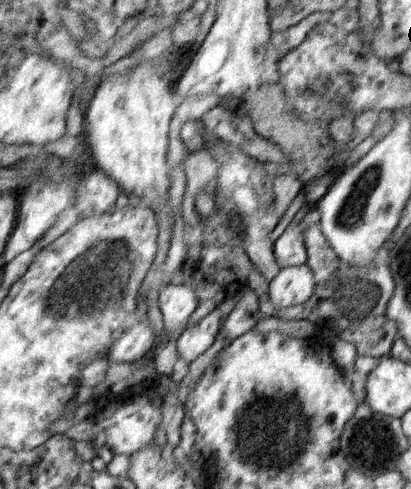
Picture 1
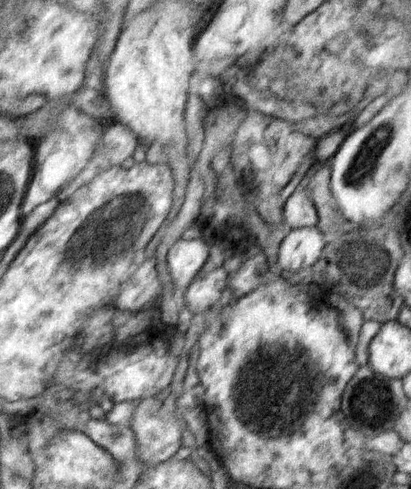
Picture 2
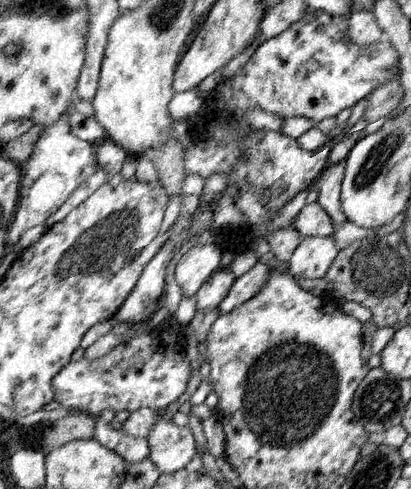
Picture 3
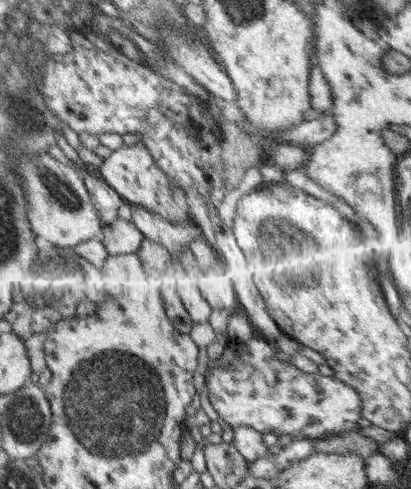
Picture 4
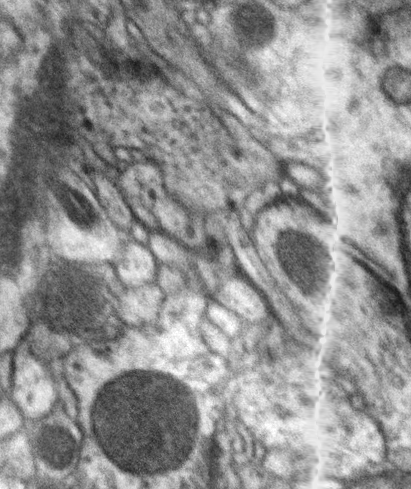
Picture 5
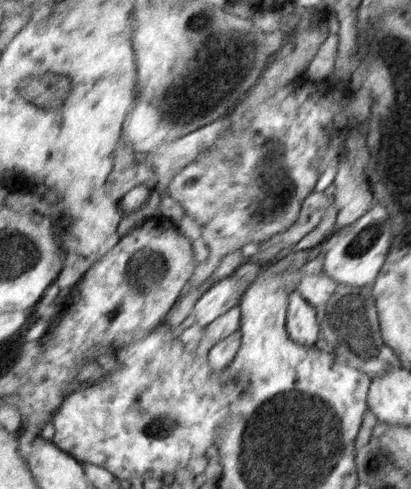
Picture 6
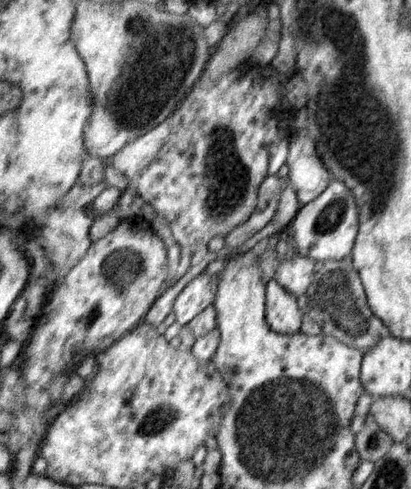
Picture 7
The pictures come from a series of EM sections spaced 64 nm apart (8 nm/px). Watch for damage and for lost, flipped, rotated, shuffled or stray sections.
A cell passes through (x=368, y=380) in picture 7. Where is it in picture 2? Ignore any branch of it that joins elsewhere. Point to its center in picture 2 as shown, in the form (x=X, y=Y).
(x=396, y=352)

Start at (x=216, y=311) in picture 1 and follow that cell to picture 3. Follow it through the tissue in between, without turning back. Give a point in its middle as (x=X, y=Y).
(x=216, y=289)

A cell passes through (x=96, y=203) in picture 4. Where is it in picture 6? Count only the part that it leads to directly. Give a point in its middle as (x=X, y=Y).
(x=353, y=191)

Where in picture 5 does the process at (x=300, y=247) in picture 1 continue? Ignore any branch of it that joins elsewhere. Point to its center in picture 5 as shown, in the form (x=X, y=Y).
(x=135, y=266)

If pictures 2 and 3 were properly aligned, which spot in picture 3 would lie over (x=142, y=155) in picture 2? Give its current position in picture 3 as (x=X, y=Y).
(x=131, y=172)

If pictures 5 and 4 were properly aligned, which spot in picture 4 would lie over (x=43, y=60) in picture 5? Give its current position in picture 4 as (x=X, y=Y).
(x=17, y=40)

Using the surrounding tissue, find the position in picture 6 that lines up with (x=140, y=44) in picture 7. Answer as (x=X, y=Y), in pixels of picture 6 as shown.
(x=199, y=41)

